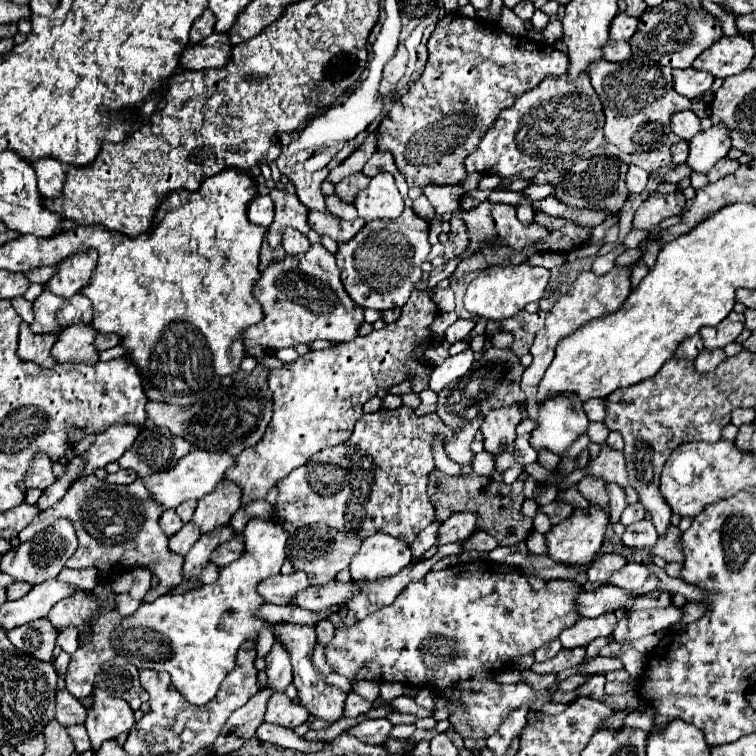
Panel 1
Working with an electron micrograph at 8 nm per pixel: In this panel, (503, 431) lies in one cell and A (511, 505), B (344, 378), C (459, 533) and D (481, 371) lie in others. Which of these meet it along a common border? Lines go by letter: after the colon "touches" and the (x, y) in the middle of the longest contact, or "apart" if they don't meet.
A: apart
B: apart
C: apart
D: touches (500, 407)

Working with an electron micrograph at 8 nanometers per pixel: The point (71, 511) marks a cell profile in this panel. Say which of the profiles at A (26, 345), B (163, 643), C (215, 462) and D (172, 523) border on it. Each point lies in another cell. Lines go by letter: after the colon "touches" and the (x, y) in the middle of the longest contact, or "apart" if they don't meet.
A: apart
B: touches (156, 598)
C: touches (152, 494)
D: touches (160, 526)

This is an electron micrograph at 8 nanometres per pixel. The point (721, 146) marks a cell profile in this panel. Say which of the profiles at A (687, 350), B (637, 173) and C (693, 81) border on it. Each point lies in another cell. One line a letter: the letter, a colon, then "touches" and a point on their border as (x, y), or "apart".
A: apart
B: apart
C: apart

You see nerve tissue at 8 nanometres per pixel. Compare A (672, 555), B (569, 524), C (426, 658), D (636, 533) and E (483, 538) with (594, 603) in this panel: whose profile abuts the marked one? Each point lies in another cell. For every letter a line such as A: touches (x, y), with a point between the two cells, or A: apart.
A: apart
B: apart
C: touches (579, 604)
D: apart
E: apart

